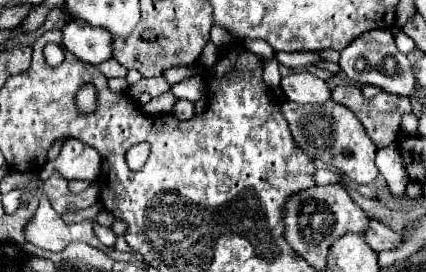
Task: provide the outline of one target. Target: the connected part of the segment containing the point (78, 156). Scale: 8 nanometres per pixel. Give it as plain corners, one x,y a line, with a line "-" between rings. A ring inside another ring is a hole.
66,139
60,155
54,161
48,161
40,173
42,179
52,173
60,173
64,179
88,179
94,181
100,173
100,155
94,147
82,143
80,139

